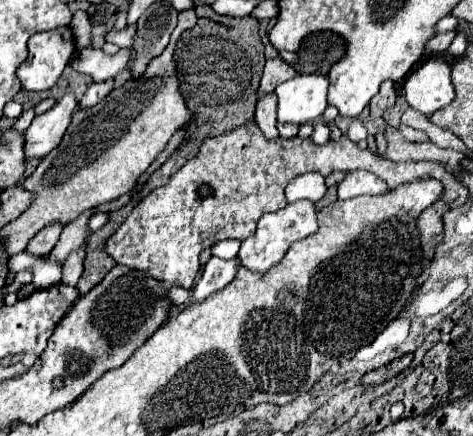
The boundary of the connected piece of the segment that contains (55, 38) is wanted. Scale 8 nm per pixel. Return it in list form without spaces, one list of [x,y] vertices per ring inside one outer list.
[[[68,26],[34,34],[28,40],[28,60],[16,72],[22,88],[50,90],[72,60],[74,50],[74,36]]]

